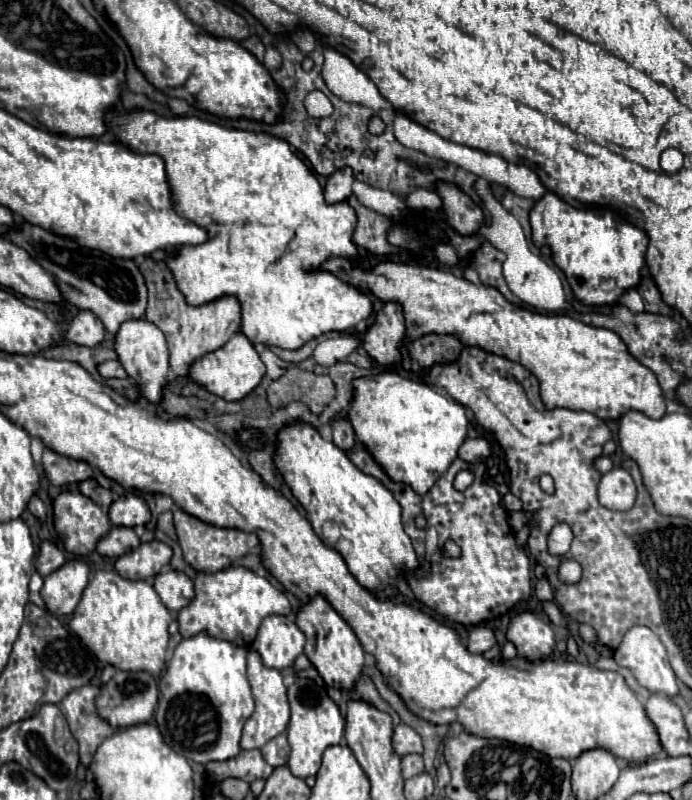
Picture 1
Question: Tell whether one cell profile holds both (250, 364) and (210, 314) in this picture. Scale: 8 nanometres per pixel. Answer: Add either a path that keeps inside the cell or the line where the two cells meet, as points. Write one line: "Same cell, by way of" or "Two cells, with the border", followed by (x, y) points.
Two cells, with the border (189, 379), (190, 369), (196, 361), (205, 357), (208, 353), (213, 353), (224, 347), (239, 332)

